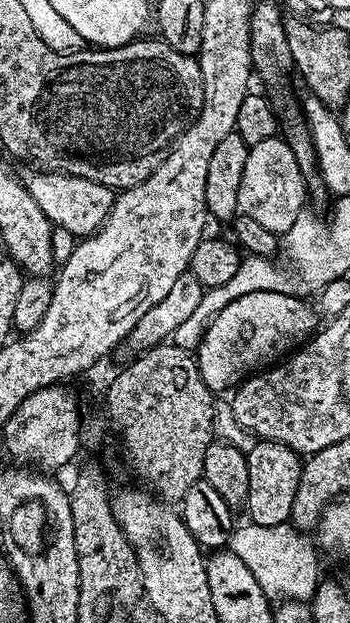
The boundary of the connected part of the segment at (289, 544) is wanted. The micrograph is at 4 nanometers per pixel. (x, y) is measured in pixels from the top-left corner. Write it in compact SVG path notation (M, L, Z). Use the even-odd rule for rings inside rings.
M255 523L245 526L239 526L231 534L228 547L229 550L236 553L236 557L240 557L240 561L244 561L244 565L248 565L248 569L252 569L252 577L256 577L256 581L260 581L260 589L264 589L266 596L274 601L288 599L313 600L314 590L320 582L320 574L318 575L318 555L320 556L320 551L316 546L315 540L311 536L309 539L306 536L309 534L303 533L299 528L284 523L275 527L265 527Z

